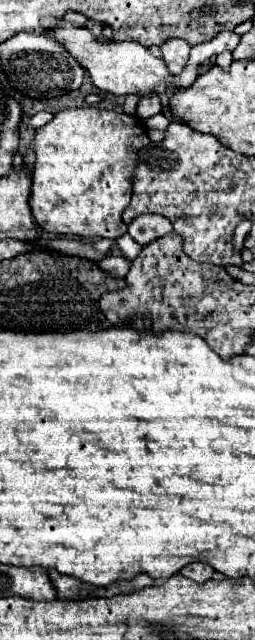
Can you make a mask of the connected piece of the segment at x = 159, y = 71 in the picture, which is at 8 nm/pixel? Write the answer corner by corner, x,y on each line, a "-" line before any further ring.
48,21
48,35
56,37
58,41
64,41
64,47
78,59
78,63
88,69
92,83
108,93
114,95
136,95
140,99
144,97
152,97
158,95
158,87
162,83
166,83
166,93
174,95
176,91
180,91
182,87
170,85
168,79
172,77
172,73
168,71
166,63
158,57
154,57
146,47
134,43
134,41
100,41
94,39
92,33
86,27
78,27
74,23
68,21

